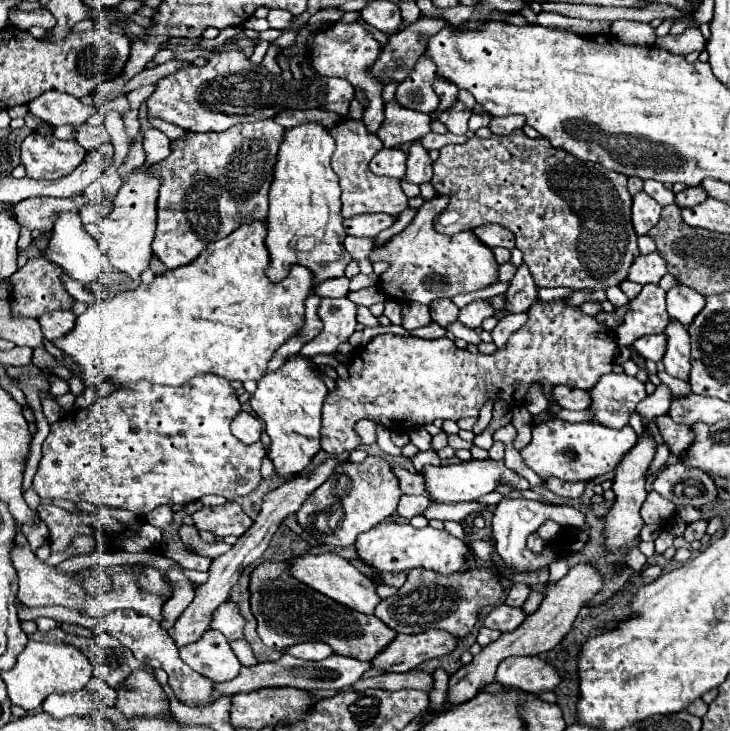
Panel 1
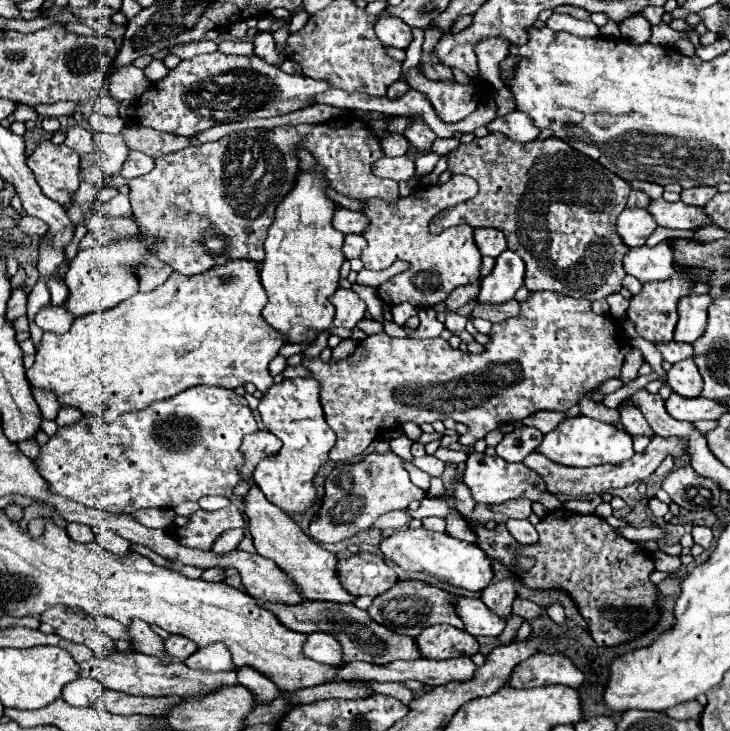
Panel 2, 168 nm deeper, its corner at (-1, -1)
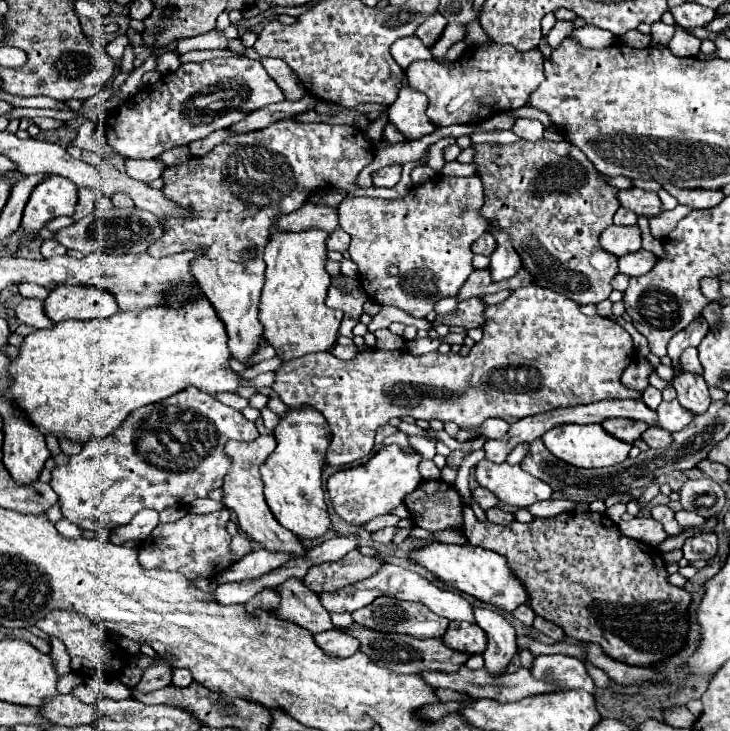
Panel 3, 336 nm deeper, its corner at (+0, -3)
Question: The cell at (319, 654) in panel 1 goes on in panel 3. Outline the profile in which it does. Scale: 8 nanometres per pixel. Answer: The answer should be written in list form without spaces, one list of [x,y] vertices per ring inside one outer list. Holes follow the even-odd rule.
[[[328,630],[314,636],[314,642],[320,646],[320,650],[334,658],[346,658],[358,652],[360,642],[356,642],[352,636],[344,634],[342,630]]]

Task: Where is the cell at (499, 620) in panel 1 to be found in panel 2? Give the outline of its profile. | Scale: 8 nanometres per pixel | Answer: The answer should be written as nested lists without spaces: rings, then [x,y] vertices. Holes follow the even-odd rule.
[[[453,596],[451,598],[457,610],[457,616],[461,616],[465,630],[471,636],[499,636],[505,628],[505,620],[495,616],[479,598],[467,598],[467,596]]]

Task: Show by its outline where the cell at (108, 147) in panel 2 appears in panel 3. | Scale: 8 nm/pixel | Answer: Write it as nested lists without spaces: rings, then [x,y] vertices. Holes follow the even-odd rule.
[[[246,56],[236,58],[214,58],[206,62],[188,62],[180,64],[176,72],[164,74],[156,84],[144,86],[138,94],[132,96],[134,100],[126,100],[122,106],[118,106],[112,114],[114,120],[106,128],[108,144],[114,148],[116,154],[124,158],[156,158],[164,150],[174,146],[184,146],[194,140],[206,138],[210,132],[232,126],[240,120],[244,120],[250,112],[264,108],[274,102],[284,100],[284,92],[280,86],[270,78],[270,74],[262,68],[258,60],[250,60]]]

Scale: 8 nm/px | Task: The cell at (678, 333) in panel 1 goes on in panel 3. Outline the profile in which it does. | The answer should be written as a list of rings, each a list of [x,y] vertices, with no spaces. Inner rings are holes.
[[[680,372],[676,374],[676,378],[672,380],[674,390],[678,392],[678,402],[694,412],[694,414],[702,414],[708,410],[710,406],[710,394],[708,394],[708,384],[704,382],[704,378],[700,374],[692,374],[692,372]]]

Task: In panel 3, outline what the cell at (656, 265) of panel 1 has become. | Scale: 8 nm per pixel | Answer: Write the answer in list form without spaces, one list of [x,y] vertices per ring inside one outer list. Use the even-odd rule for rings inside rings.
[[[638,250],[638,252],[632,252],[632,254],[626,254],[624,258],[620,258],[618,262],[618,268],[622,274],[628,274],[628,276],[642,276],[642,274],[648,274],[654,266],[656,266],[658,258],[648,252],[648,250]]]

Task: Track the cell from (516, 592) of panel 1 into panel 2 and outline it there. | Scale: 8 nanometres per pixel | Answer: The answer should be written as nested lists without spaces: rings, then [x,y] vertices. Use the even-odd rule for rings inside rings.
[[[517,598],[517,600],[513,602],[513,614],[519,614],[519,616],[525,618],[525,620],[533,620],[533,618],[539,618],[539,616],[543,614],[543,610],[541,610],[537,604],[529,602],[529,600]]]

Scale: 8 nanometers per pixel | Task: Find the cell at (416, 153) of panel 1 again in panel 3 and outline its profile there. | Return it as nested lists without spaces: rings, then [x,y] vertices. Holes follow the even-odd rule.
[[[406,86],[400,90],[396,102],[388,108],[390,122],[404,134],[406,140],[420,140],[422,136],[436,130],[436,126],[428,120],[424,112],[426,106],[428,98]]]

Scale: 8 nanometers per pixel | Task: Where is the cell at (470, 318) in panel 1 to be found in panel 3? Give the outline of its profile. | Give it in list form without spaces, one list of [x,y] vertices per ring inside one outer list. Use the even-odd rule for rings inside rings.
[[[490,230],[490,232],[498,242],[496,250],[490,254],[492,282],[502,282],[502,280],[514,278],[522,268],[520,256],[516,254],[516,250],[512,250],[512,242],[510,242],[508,234],[504,234],[500,230]]]

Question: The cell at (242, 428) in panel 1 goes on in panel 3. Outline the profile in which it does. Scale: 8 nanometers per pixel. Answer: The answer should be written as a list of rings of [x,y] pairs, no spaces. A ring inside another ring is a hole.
[[[272,434],[268,436],[258,436],[254,442],[228,442],[226,446],[226,454],[232,458],[232,468],[228,472],[228,476],[224,478],[224,504],[226,508],[230,508],[236,518],[238,518],[238,526],[240,530],[254,540],[256,544],[260,544],[264,550],[270,552],[284,552],[290,554],[290,558],[306,558],[306,548],[300,542],[300,538],[290,532],[288,528],[280,526],[280,522],[276,522],[276,518],[272,516],[264,494],[262,494],[262,482],[260,482],[260,466],[268,460],[268,456],[272,454],[272,450],[276,448],[276,440]]]

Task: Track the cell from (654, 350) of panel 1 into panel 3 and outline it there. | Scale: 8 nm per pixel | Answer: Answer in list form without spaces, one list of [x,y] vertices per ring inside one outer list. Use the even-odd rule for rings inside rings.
[[[688,348],[682,352],[680,356],[680,368],[686,372],[694,372],[694,374],[702,374],[702,366],[698,360],[698,352],[696,348]]]

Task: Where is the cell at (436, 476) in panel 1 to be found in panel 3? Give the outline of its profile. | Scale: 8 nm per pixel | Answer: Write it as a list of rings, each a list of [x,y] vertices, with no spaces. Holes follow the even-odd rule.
[[[480,460],[474,470],[478,484],[490,490],[502,504],[526,508],[536,500],[548,500],[552,496],[552,488],[546,482],[530,476],[520,466]]]

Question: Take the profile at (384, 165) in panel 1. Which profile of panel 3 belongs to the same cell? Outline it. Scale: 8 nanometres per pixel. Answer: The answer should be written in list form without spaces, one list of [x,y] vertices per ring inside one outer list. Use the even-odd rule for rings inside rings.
[[[402,164],[384,166],[384,168],[380,168],[380,170],[376,170],[376,172],[372,174],[374,186],[386,186],[386,188],[398,184],[400,178],[402,178]]]

